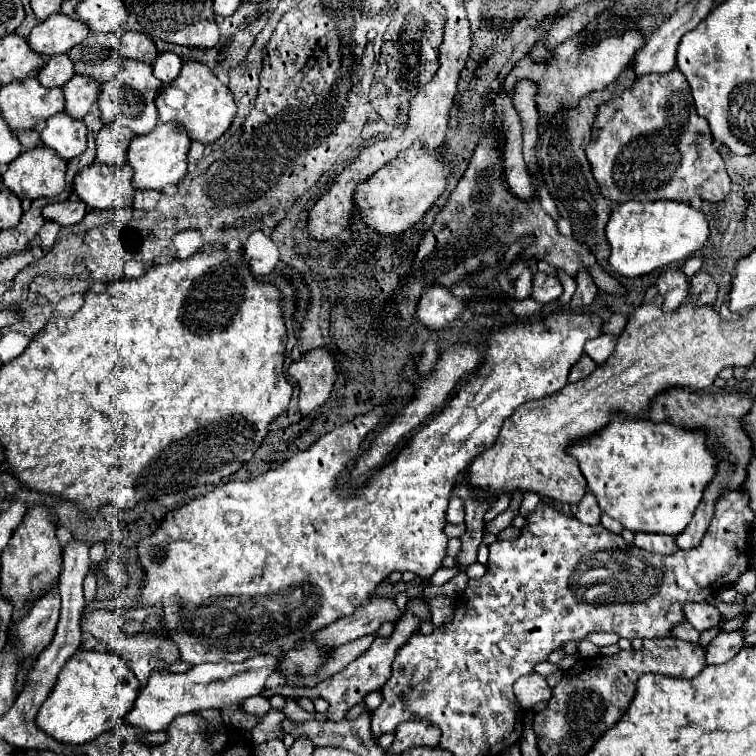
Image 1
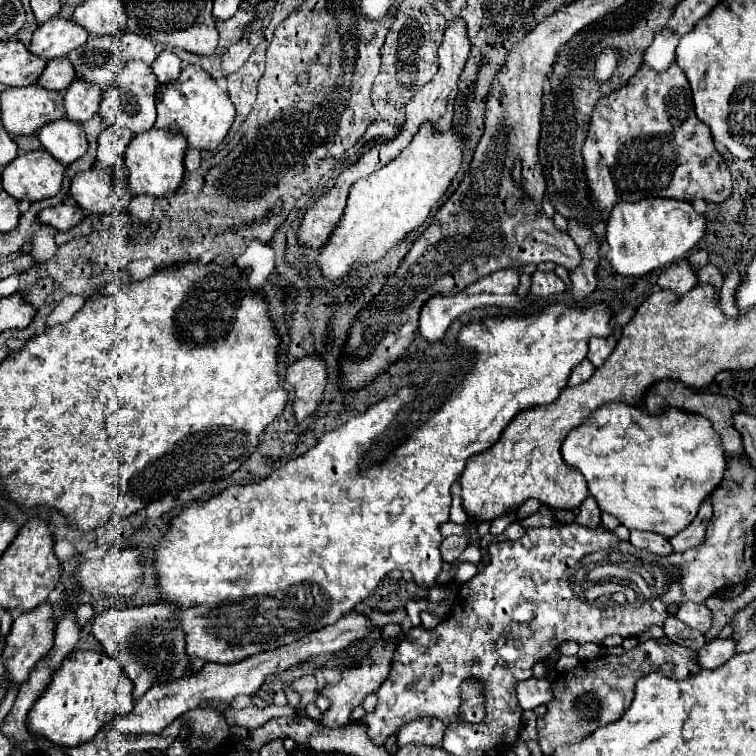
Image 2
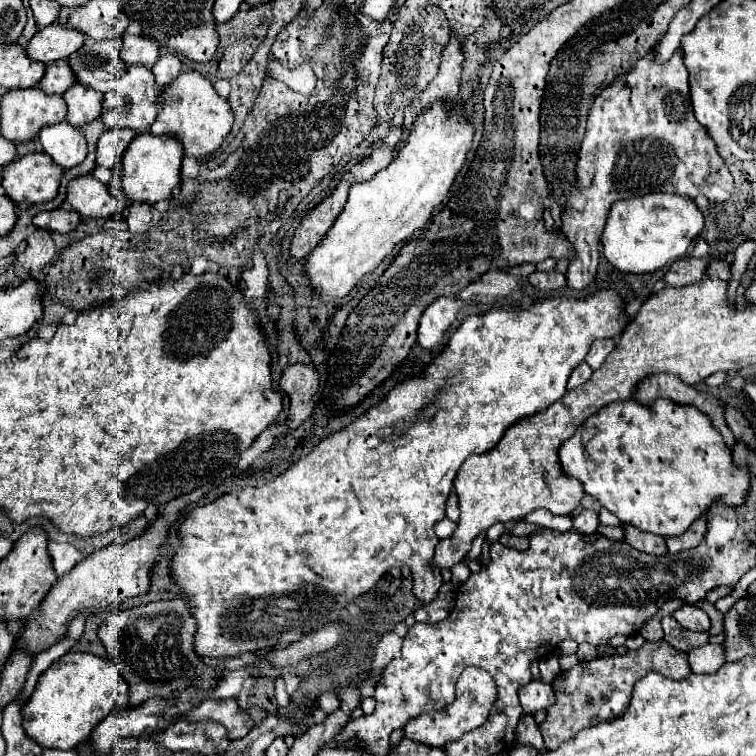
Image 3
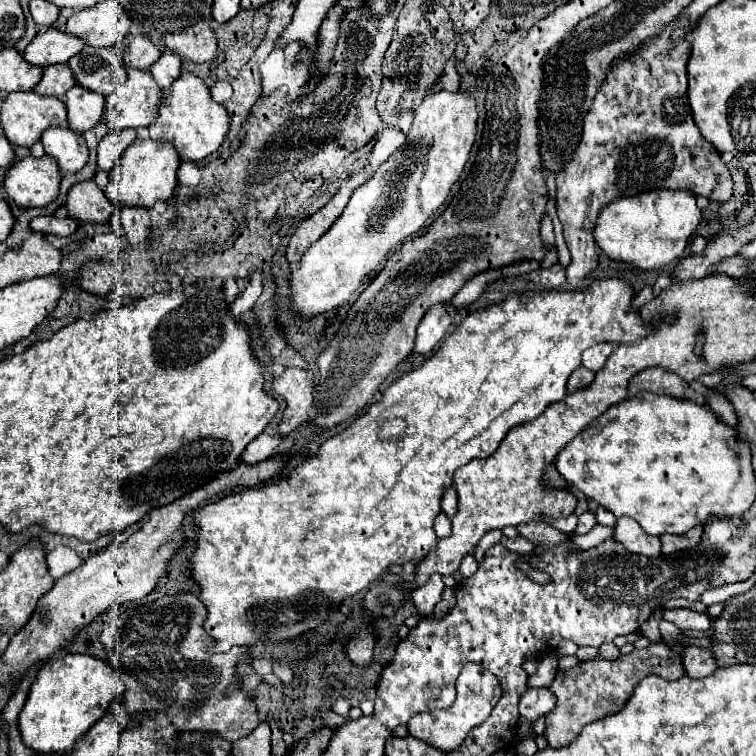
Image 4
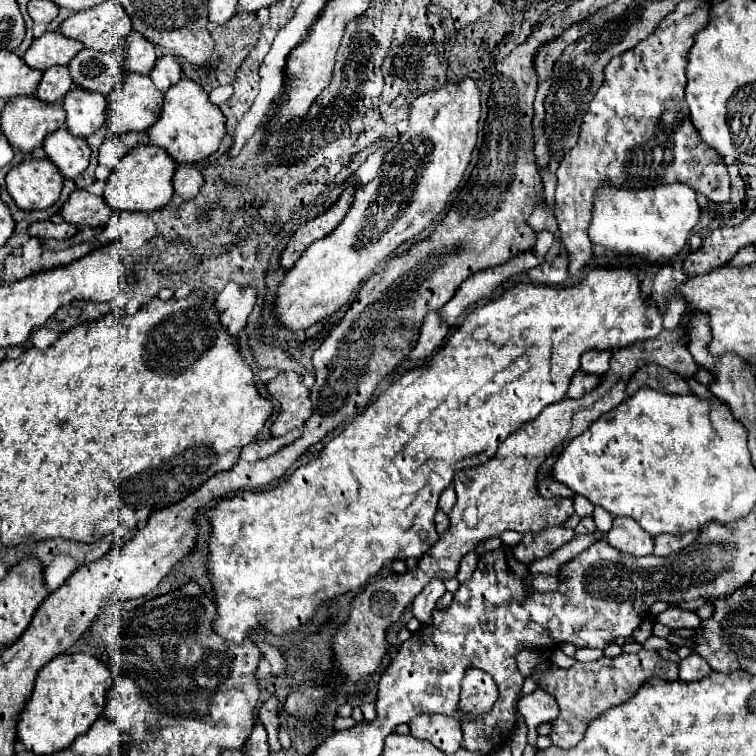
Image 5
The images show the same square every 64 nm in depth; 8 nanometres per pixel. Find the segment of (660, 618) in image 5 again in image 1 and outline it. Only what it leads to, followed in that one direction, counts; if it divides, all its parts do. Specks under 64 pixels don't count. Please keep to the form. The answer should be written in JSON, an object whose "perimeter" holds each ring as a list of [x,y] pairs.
{"perimeter":[[[688,602],[684,606],[684,618],[698,632],[704,632],[714,628],[720,622],[720,612],[708,602]]]}

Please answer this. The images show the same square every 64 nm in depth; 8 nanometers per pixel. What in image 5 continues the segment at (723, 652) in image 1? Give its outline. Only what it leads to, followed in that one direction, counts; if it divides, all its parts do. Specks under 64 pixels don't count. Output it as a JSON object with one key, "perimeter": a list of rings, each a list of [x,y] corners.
{"perimeter":[[[696,652],[680,662],[680,680],[682,682],[696,682],[700,678],[706,678],[710,674],[708,662],[704,662]]]}

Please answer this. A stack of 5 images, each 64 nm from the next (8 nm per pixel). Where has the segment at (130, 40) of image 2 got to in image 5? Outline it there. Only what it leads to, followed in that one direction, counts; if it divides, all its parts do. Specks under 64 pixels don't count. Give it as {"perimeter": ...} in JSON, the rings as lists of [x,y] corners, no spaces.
{"perimeter":[[[130,32],[126,38],[126,60],[124,70],[136,72],[136,74],[150,74],[156,64],[156,48],[152,42],[148,42],[142,34]]]}

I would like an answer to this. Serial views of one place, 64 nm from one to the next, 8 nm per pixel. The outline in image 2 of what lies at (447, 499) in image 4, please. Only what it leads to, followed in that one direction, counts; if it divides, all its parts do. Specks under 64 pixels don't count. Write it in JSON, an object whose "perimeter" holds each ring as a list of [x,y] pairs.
{"perimeter":[[[452,496],[450,522],[454,522],[454,524],[464,524],[464,522],[466,522],[466,512],[464,512],[464,508],[462,508],[462,500],[460,500],[460,496]]]}

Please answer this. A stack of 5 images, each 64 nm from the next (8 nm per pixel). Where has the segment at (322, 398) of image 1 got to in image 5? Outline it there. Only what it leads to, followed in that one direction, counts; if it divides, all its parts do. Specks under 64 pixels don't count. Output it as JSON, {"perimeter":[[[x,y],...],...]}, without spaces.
{"perimeter":[[[296,372],[278,374],[274,380],[270,380],[266,384],[266,388],[268,388],[268,394],[280,402],[280,414],[276,416],[276,420],[270,426],[270,436],[286,436],[290,430],[302,426],[310,418],[310,414],[312,414],[312,402],[308,398],[310,392],[306,386],[302,386],[302,378]]]}

